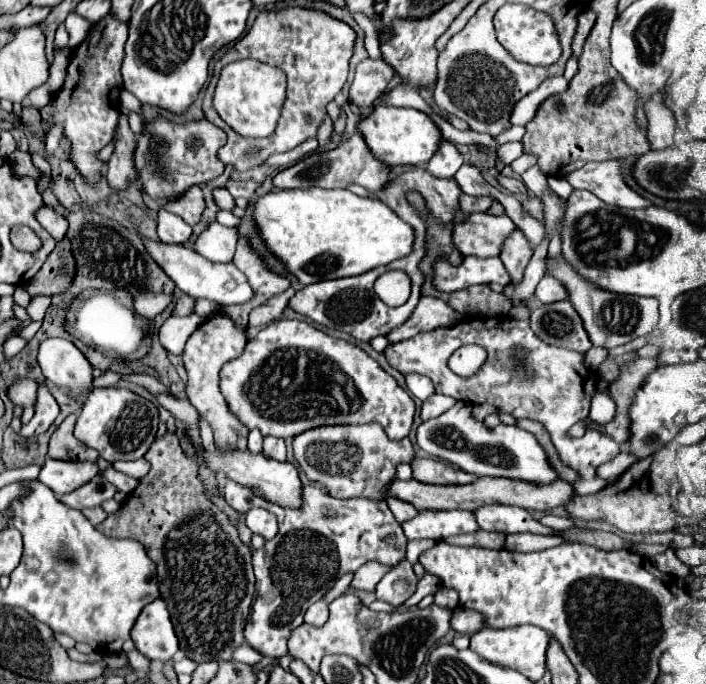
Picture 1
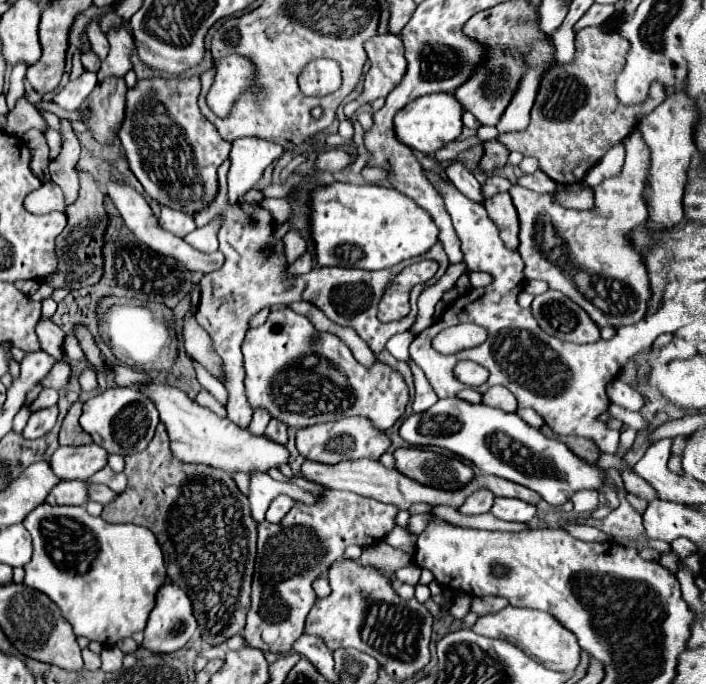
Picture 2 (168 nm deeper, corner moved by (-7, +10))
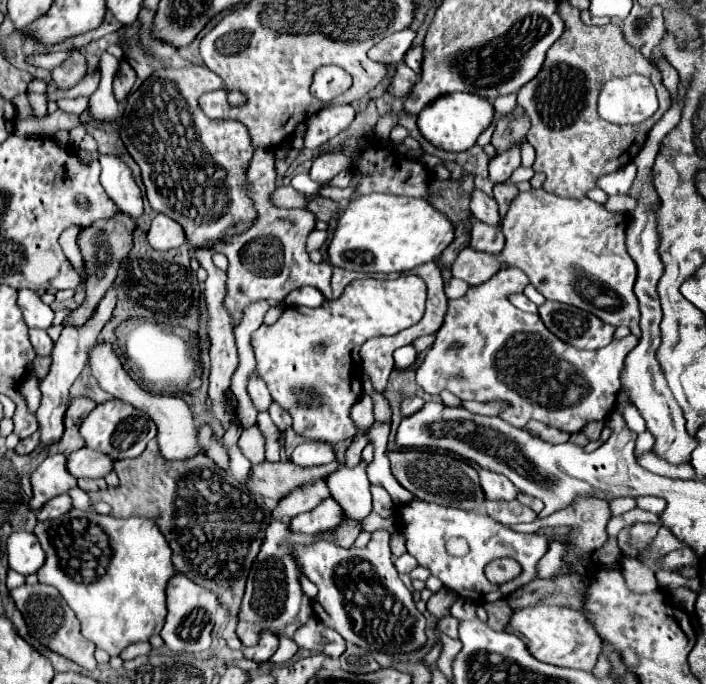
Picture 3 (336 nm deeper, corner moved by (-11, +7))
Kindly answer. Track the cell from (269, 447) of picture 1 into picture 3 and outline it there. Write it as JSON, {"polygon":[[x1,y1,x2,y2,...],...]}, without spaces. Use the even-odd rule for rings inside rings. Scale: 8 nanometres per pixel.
{"polygon":[[272,403,272,405,270,405,270,409,268,409,268,413,270,413,270,419,274,421,274,425,278,427,278,431,280,431,280,433,284,433,288,427,292,427,292,419,290,419,288,411,280,409,280,405]]}

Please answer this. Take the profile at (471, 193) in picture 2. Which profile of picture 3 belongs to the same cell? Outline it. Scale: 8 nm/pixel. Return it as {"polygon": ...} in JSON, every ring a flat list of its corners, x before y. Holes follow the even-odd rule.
{"polygon":[[472,189,470,193,470,211,484,223,488,225,498,225,500,215,498,215,498,205,494,201,494,197,488,197,484,191,480,189]]}

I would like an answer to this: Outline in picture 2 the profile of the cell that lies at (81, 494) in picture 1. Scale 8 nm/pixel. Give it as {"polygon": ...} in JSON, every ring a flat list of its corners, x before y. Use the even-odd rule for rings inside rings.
{"polygon":[[62,480,54,486,46,498,46,504,80,506,88,500,88,486,82,480]]}

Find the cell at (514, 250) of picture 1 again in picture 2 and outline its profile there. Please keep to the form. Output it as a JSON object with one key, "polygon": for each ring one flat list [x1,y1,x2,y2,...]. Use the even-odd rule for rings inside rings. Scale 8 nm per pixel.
{"polygon":[[508,192,494,194,492,198,484,200,484,208,488,216,494,220,494,224,500,230,502,242,510,248,516,250,516,232,518,232,518,218,516,218,516,208,512,206,512,198]]}

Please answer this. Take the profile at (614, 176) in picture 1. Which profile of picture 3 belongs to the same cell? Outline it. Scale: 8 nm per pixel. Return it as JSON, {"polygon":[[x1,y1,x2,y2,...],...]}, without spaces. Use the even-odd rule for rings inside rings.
{"polygon":[[532,189,528,193,518,193,506,213,502,225,506,235,504,251,494,257,466,247,456,257,452,269,456,277,470,285,478,285,488,281,500,269,500,263,520,267,546,299,574,305,608,325,628,327,632,333,640,335,640,311,634,295,636,265,626,251,626,223,626,215,606,211,590,199,556,197,544,189],[584,285,596,293,586,297]]}

